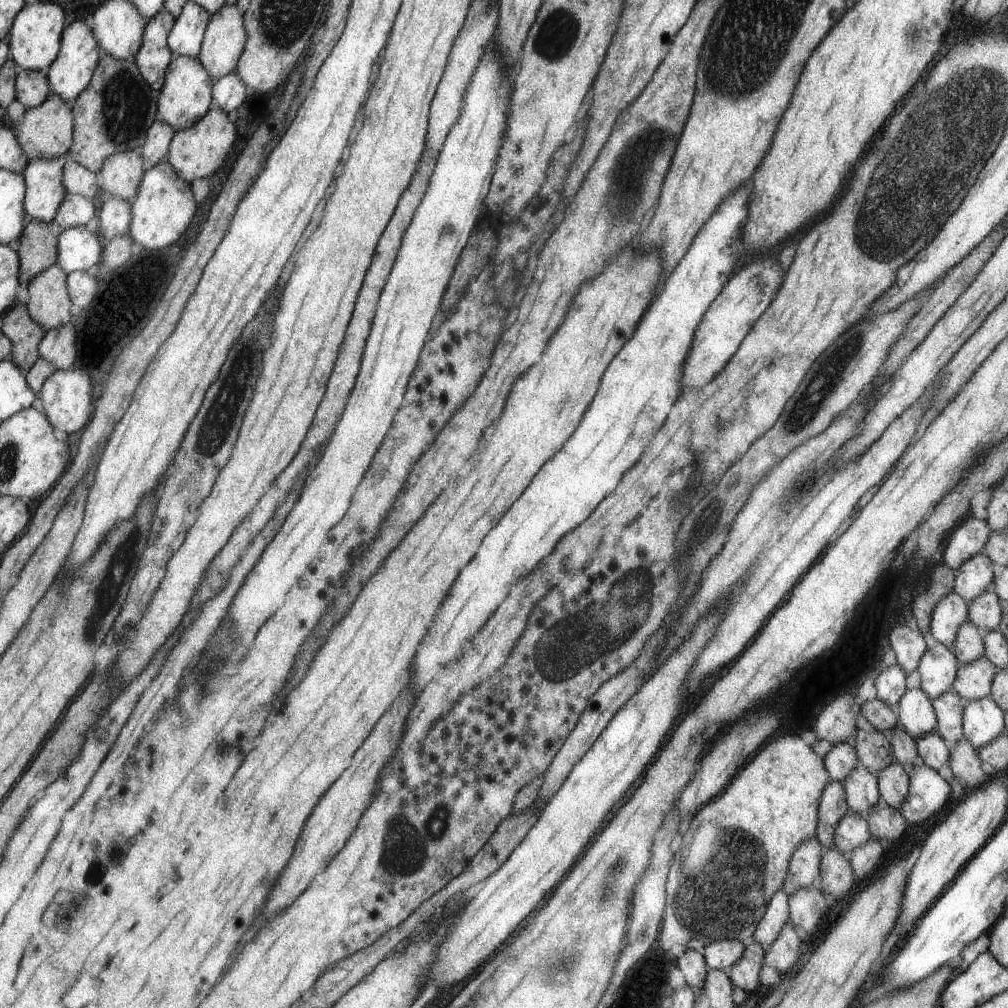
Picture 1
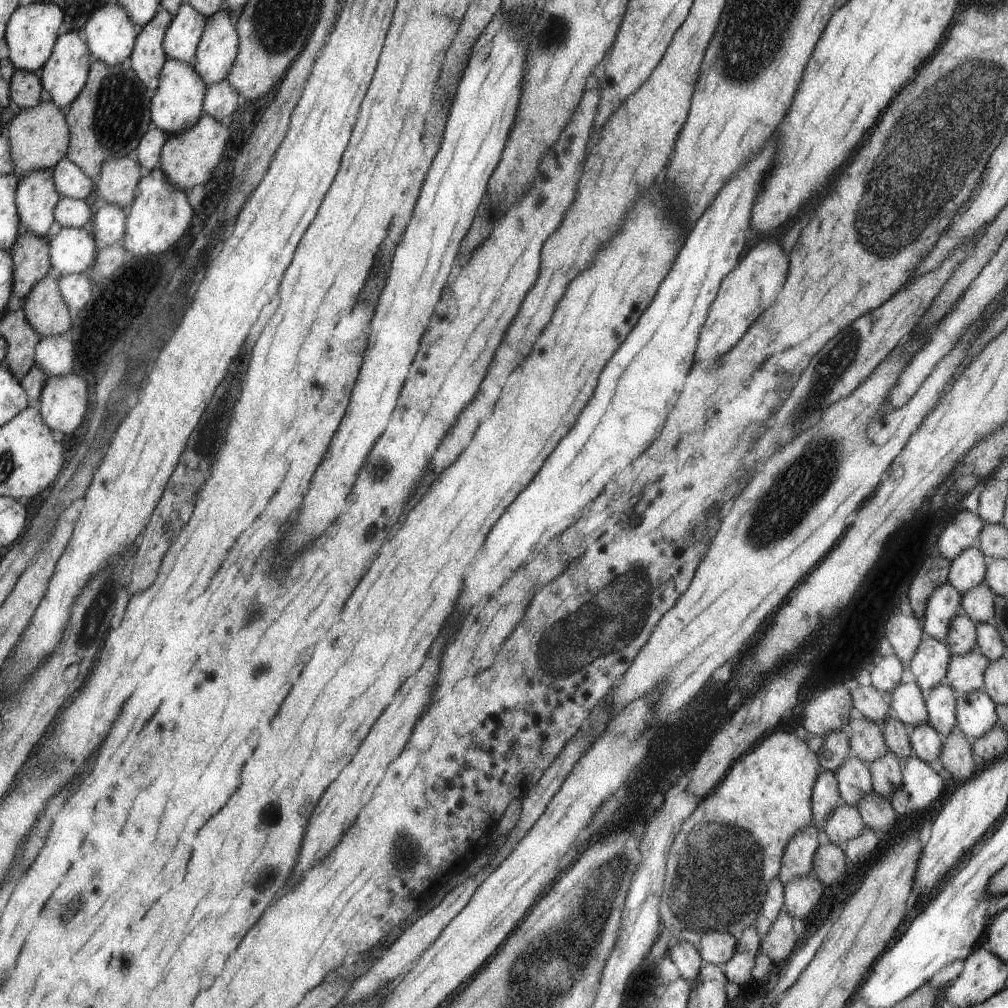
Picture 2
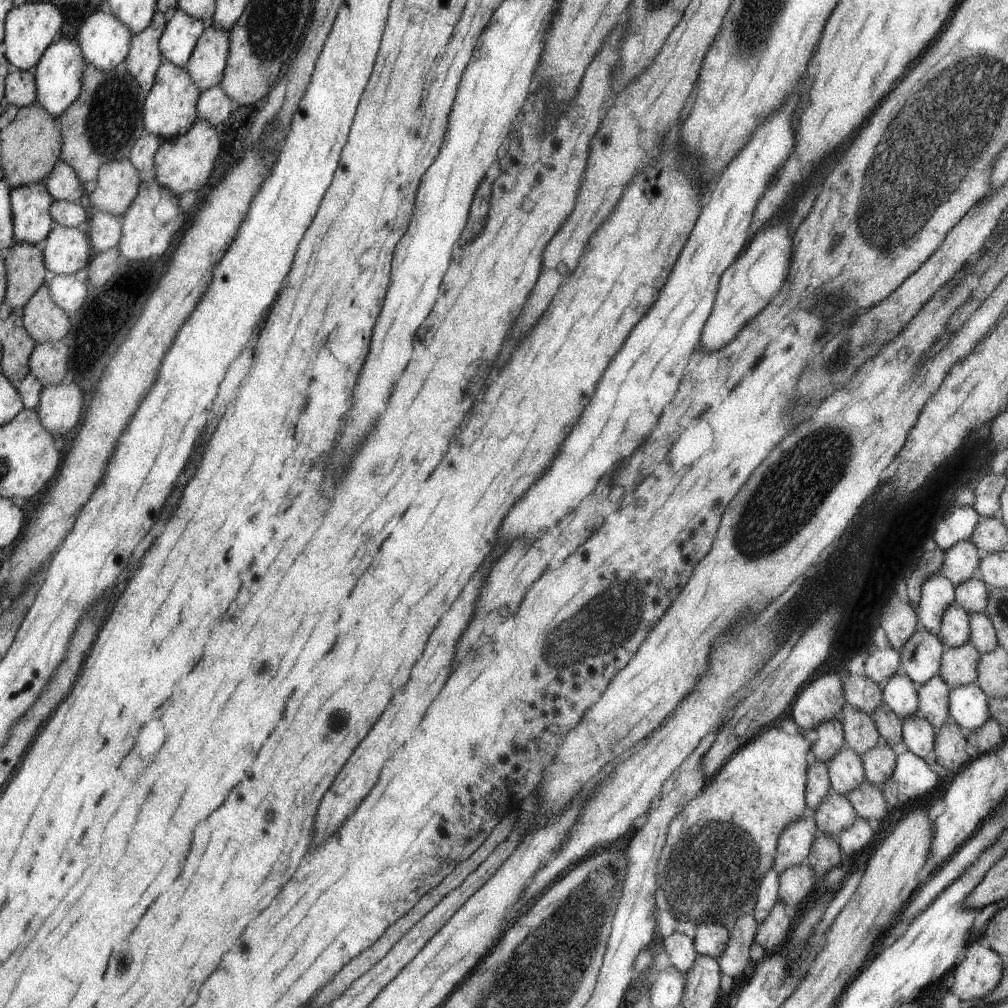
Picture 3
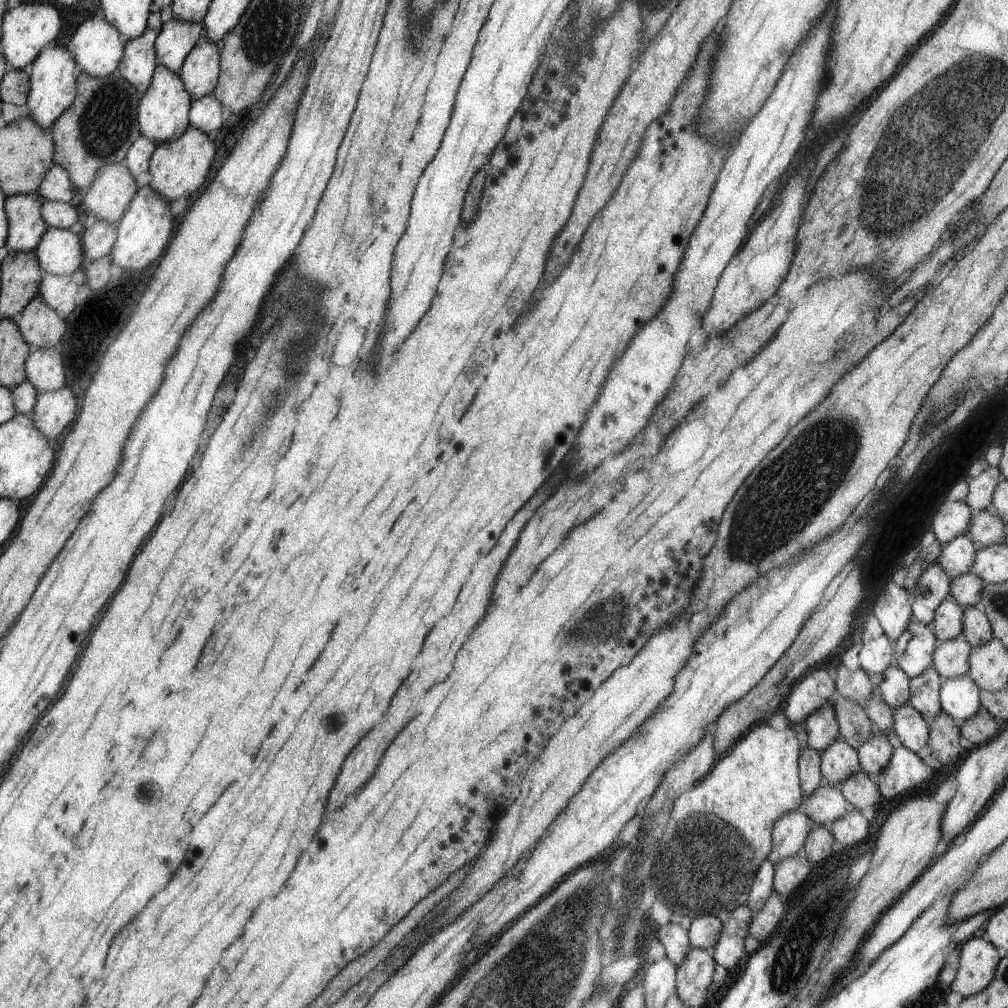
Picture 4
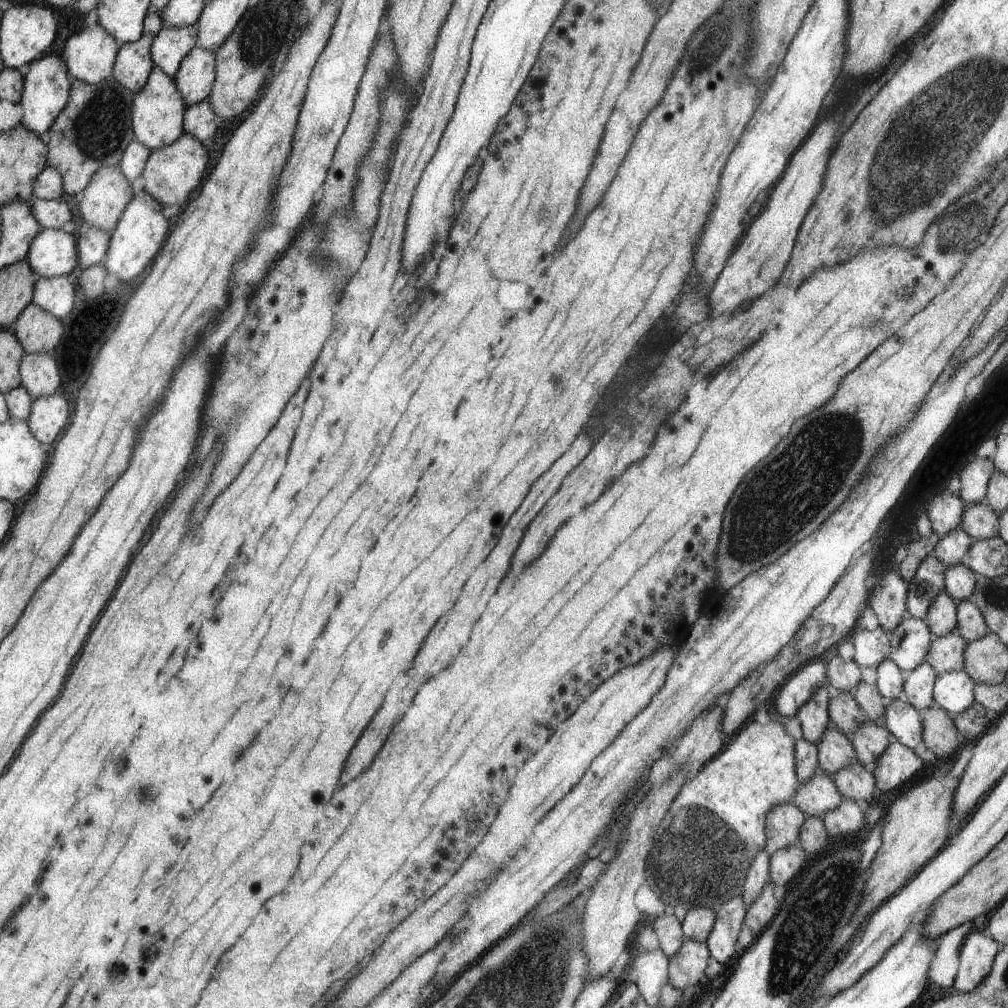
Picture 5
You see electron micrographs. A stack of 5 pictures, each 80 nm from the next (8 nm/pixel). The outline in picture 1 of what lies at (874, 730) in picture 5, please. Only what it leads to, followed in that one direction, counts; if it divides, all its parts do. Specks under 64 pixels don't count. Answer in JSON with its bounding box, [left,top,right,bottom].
[876,760,910,810]

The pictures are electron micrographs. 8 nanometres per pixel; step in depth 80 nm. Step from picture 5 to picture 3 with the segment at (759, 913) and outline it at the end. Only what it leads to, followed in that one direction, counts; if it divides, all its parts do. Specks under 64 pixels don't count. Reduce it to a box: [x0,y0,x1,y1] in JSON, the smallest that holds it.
[755,900,793,954]

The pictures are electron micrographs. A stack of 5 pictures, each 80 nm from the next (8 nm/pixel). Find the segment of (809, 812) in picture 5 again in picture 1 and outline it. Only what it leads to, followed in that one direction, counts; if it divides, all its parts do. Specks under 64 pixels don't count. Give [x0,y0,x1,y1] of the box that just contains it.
[833,810,872,861]

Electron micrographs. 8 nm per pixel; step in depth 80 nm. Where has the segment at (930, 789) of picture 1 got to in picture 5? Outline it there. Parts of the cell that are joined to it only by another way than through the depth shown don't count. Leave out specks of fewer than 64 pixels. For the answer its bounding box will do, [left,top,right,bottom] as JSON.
[873,742,926,794]

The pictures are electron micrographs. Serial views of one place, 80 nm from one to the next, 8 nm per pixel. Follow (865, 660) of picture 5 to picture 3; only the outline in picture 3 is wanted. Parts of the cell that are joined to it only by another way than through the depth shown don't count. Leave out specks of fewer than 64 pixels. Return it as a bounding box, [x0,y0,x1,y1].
[865,647,901,688]

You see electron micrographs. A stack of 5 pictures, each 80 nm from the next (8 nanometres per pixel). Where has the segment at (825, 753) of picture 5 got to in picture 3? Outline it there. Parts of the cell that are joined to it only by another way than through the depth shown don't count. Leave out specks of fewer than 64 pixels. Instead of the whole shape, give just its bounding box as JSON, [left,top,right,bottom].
[826,744,865,796]

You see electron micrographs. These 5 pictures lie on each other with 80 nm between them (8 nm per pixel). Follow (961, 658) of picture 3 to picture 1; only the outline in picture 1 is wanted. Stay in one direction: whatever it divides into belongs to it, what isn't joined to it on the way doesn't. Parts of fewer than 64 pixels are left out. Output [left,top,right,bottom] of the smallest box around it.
[951,655,999,701]

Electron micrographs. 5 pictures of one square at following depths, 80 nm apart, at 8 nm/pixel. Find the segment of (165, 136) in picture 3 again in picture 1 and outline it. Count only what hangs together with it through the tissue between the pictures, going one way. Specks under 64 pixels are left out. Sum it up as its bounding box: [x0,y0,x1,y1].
[158,55,214,132]

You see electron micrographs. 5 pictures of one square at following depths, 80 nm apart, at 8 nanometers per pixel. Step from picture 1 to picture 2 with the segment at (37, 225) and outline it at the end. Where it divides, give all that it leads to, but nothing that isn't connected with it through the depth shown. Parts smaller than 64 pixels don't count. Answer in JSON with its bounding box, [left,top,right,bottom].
[9,229,53,298]

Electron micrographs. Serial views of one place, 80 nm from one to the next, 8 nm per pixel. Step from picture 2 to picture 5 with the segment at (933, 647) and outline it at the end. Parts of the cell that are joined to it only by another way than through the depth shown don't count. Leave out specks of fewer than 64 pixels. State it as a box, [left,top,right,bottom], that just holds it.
[891,611,934,674]

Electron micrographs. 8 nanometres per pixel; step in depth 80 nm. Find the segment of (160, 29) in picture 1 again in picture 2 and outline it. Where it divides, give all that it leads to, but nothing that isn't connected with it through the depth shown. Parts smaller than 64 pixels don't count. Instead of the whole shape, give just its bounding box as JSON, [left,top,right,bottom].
[128,9,173,92]

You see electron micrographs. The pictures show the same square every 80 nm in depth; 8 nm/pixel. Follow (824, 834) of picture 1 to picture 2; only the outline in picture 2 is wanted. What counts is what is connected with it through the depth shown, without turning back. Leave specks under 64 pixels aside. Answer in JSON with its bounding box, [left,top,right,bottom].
[811,770,842,835]

